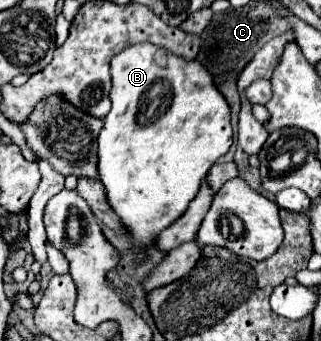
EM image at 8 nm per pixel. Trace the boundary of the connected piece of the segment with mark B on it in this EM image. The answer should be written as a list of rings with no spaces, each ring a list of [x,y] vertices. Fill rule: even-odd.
[[[152,43],[132,45],[112,59],[110,101],[112,109],[104,117],[104,127],[98,135],[98,179],[106,189],[112,211],[128,231],[134,261],[144,263],[146,249],[154,245],[156,235],[186,213],[210,167],[230,149],[230,107],[198,61],[182,61]]]

